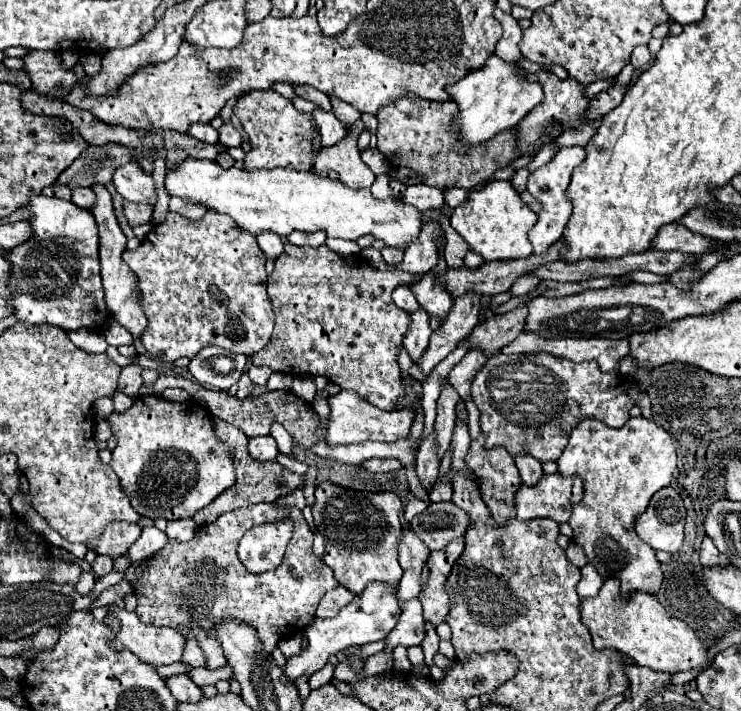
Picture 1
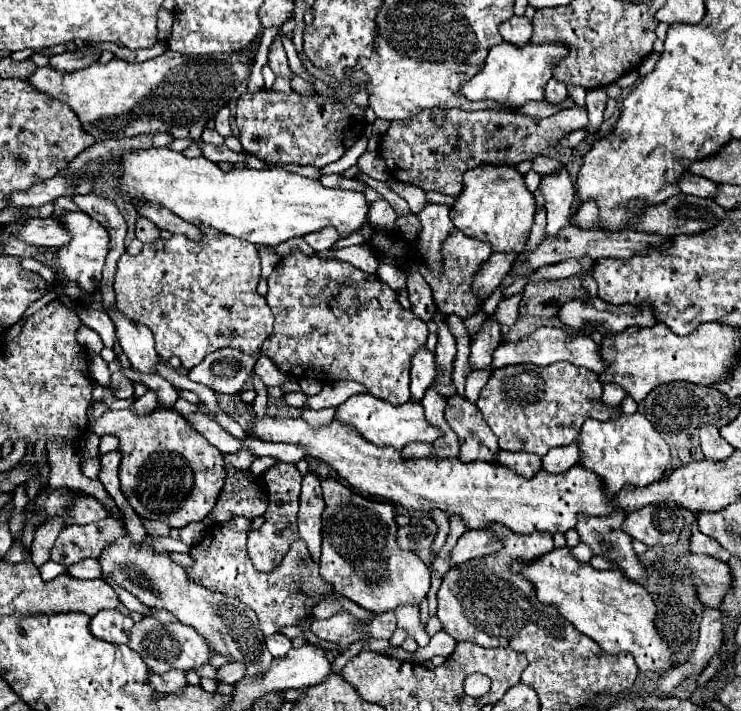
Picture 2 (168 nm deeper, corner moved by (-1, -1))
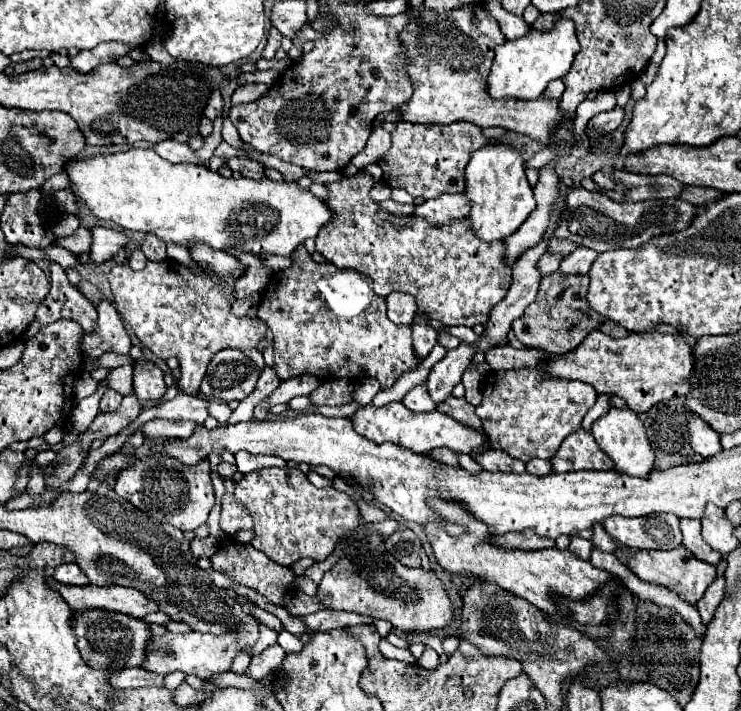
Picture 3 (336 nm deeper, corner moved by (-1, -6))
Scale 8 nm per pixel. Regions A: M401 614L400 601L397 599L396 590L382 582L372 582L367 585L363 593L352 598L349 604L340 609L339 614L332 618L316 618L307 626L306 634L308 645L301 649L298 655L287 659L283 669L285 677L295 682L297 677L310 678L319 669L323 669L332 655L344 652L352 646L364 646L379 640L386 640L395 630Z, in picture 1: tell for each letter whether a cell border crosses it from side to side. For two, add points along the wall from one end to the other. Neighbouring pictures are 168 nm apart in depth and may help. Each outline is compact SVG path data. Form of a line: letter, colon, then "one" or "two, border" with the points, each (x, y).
A: one

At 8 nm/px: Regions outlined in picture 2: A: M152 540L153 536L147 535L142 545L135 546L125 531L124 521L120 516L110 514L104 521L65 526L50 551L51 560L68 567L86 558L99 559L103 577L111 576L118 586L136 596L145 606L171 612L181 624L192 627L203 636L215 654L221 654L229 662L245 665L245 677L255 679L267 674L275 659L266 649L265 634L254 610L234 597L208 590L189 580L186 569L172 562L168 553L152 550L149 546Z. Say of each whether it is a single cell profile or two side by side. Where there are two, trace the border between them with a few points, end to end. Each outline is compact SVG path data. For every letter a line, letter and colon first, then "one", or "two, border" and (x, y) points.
A: two, border (127, 533), (111, 543), (99, 556), (99, 559)

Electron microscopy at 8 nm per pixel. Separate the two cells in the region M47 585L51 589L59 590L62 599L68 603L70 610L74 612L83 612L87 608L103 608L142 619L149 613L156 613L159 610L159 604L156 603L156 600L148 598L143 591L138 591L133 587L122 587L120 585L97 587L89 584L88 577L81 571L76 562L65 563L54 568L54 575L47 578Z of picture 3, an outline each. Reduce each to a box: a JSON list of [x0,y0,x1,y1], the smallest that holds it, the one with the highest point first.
[[51,562,89,587],[47,578,159,619]]

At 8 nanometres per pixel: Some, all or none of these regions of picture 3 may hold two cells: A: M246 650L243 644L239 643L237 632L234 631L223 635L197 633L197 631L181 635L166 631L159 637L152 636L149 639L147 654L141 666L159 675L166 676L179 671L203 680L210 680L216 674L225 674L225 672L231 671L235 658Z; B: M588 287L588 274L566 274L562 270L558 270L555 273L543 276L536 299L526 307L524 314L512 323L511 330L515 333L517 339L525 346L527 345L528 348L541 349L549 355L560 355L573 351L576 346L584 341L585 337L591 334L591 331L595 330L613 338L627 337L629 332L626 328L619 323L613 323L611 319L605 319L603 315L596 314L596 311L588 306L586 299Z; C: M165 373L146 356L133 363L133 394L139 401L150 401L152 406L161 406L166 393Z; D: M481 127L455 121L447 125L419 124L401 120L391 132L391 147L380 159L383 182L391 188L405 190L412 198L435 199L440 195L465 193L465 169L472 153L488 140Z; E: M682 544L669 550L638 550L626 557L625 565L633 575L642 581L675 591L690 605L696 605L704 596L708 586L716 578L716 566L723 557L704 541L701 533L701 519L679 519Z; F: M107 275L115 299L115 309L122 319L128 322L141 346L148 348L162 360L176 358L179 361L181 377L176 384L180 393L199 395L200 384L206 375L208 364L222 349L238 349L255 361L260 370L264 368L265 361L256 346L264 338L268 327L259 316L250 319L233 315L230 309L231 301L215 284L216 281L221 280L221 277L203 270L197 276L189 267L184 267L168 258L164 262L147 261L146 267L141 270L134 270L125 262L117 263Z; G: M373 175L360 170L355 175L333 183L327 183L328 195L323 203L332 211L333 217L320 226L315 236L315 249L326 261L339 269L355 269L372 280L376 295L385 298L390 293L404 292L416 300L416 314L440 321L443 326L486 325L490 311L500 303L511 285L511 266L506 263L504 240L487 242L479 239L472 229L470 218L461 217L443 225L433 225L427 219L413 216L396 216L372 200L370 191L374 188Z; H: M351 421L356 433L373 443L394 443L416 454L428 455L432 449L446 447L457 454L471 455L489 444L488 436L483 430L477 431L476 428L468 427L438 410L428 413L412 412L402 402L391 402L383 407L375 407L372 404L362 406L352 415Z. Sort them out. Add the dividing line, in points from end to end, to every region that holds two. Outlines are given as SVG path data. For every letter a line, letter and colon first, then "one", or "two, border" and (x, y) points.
A: one
B: one
C: one
D: one
E: two, border (680, 544), (697, 558), (714, 564)
F: one
G: one
H: one

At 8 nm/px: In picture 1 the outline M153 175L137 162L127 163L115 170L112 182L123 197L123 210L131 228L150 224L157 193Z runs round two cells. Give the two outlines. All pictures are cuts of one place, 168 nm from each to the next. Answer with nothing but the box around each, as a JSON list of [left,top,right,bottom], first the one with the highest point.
[[112,162,157,203],[123,202,154,228]]

